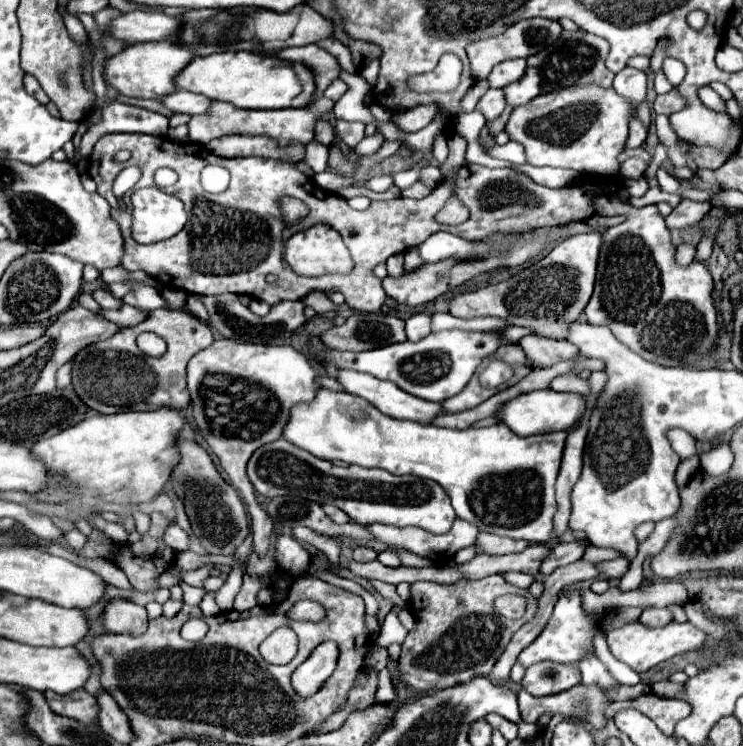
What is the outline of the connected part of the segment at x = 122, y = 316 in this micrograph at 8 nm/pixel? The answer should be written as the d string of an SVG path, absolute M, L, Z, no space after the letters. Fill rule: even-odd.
M122 305L120 309L114 311L102 311L104 319L118 319L120 327L134 327L138 323L142 323L142 319L146 319L148 315L142 313L142 309L138 307L130 307L130 305Z

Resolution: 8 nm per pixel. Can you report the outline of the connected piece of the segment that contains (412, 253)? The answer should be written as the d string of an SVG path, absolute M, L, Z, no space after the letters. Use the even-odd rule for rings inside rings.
M411 247L404 253L404 271L416 271L418 267L422 267L422 259L420 258L417 247Z

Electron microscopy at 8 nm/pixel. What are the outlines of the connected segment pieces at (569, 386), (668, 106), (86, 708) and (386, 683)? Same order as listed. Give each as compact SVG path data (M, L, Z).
M562 375L562 377L556 377L556 379L550 383L550 389L562 391L562 393L588 395L588 383L586 383L584 379L580 379L578 375Z
M672 89L666 95L658 95L654 101L654 111L656 113L664 113L664 115L672 115L676 111L676 99L674 99L676 89Z
M86 689L72 691L70 695L58 695L54 691L44 691L44 695L48 699L50 709L58 715L72 717L72 719L78 719L82 723L96 719L98 705L96 705L94 695L90 695Z
M388 669L378 671L378 679L380 679L380 687L378 687L378 701L380 703L390 703L394 699L394 687L390 681L390 673Z

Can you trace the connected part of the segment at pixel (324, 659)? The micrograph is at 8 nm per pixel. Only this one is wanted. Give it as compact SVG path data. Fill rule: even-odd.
M326 641L314 649L314 653L296 667L292 675L292 687L302 697L314 695L326 683L326 679L332 675L338 659L338 647L332 641Z

